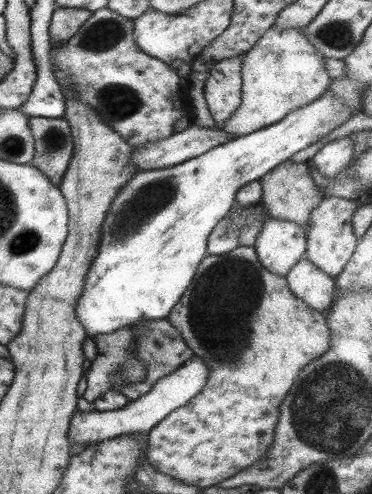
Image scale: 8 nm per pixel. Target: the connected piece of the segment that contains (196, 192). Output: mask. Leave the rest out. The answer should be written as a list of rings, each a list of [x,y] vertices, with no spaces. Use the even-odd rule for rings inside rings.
[[[326,91],[324,95],[321,95],[321,98],[311,101],[309,105],[305,105],[305,107],[301,107],[301,109],[297,109],[297,111],[289,112],[283,119],[280,119],[277,123],[273,123],[273,125],[262,127],[257,131],[249,132],[247,135],[231,138],[229,141],[217,145],[217,147],[212,147],[209,151],[206,151],[193,159],[188,159],[184,163],[179,163],[177,166],[140,171],[135,174],[135,176],[127,182],[127,185],[119,190],[117,197],[111,201],[108,214],[101,224],[100,241],[98,241],[99,245],[98,249],[96,249],[98,251],[97,255],[93,258],[91,267],[89,267],[88,272],[86,273],[81,295],[78,297],[77,304],[75,304],[77,319],[81,322],[86,334],[88,336],[108,334],[134,324],[140,319],[160,320],[165,318],[173,308],[173,305],[178,303],[181,294],[189,285],[191,278],[194,276],[197,264],[206,256],[206,241],[210,231],[225,217],[231,207],[235,205],[234,199],[237,190],[250,181],[258,181],[265,173],[272,171],[273,167],[280,165],[282,162],[287,162],[289,157],[295,155],[297,151],[301,151],[301,149],[305,149],[305,147],[317,143],[319,139],[323,139],[329,131],[333,131],[335,127],[349,119],[350,113],[352,113],[351,107],[349,107],[343,99],[337,99],[331,91]]]

